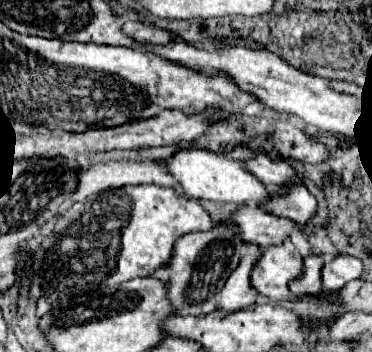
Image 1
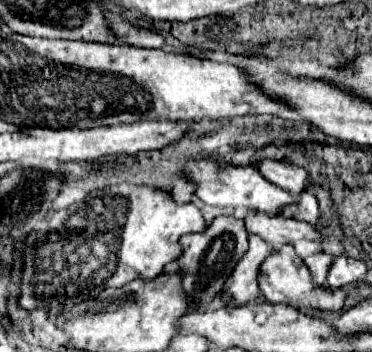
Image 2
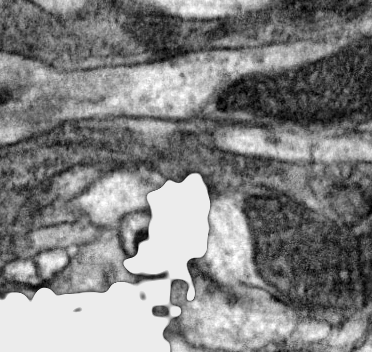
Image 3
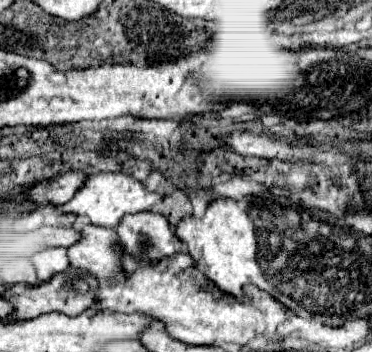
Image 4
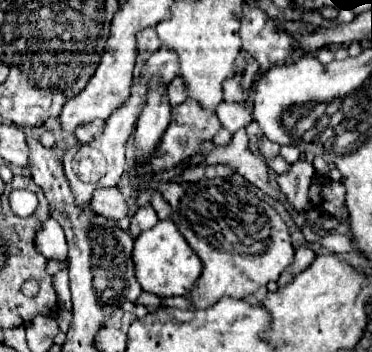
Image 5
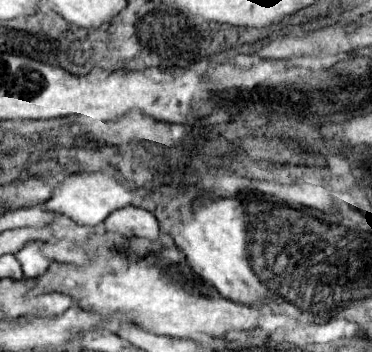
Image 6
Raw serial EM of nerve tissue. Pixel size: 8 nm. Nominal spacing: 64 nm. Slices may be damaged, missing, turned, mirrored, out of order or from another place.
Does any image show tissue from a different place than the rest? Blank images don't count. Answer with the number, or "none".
5

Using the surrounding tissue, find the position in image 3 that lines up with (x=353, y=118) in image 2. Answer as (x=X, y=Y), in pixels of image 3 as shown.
(x=18, y=118)

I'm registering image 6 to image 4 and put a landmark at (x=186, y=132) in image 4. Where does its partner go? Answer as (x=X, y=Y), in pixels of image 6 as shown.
(x=199, y=136)

